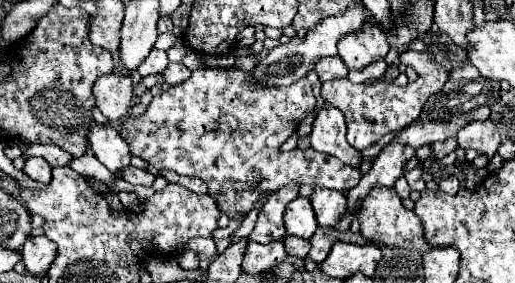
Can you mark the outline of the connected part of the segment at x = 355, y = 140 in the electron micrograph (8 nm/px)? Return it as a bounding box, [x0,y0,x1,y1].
[321,51,449,151]

